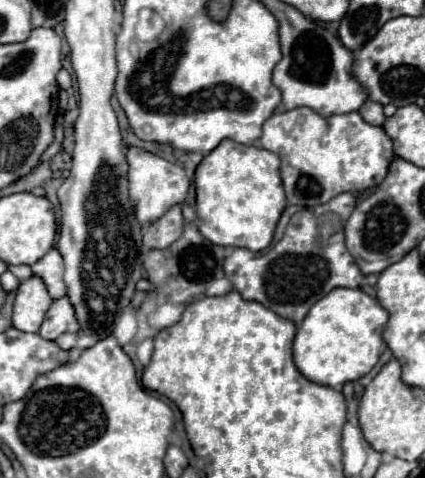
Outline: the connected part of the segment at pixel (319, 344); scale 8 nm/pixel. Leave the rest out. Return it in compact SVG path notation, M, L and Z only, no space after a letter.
M336 288L318 300L294 338L296 368L312 382L324 386L342 386L368 374L380 358L382 332L388 324L388 312L360 288Z

